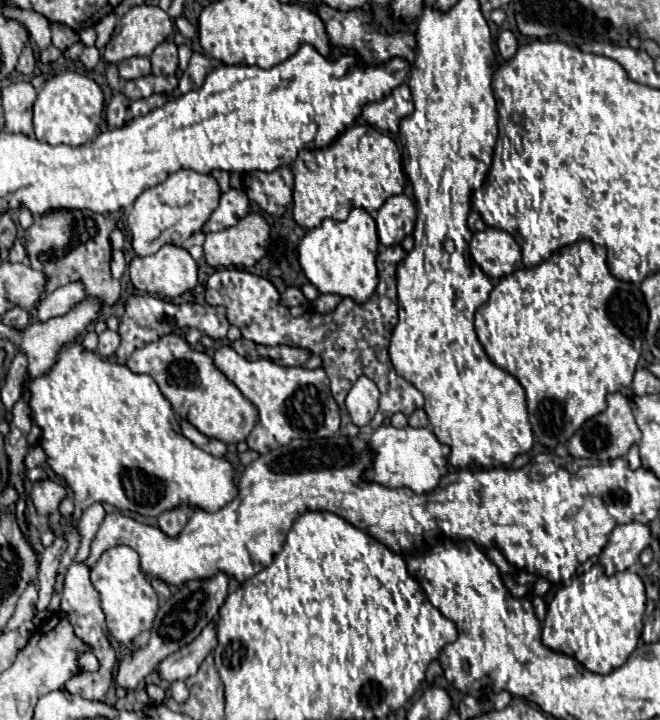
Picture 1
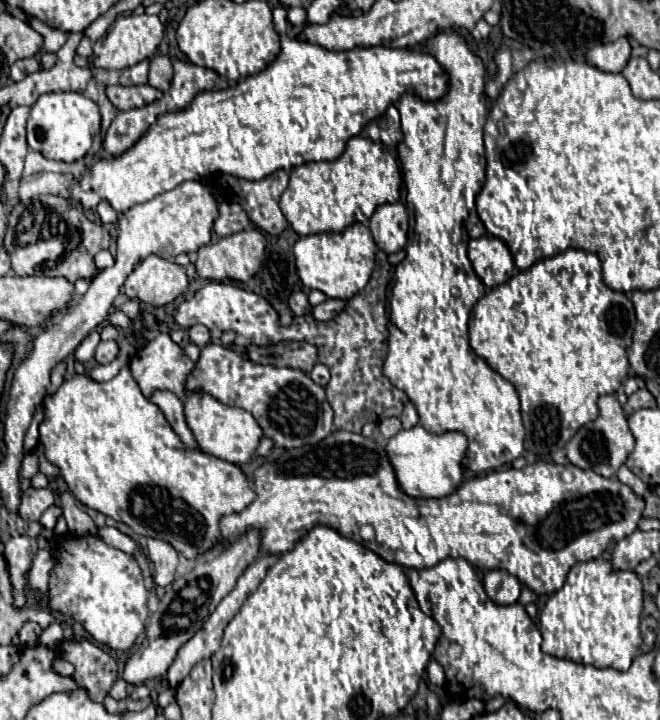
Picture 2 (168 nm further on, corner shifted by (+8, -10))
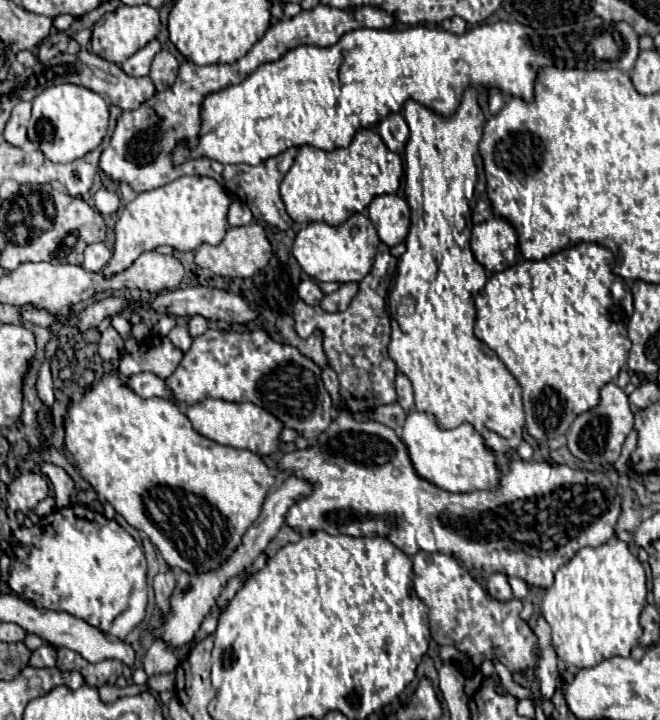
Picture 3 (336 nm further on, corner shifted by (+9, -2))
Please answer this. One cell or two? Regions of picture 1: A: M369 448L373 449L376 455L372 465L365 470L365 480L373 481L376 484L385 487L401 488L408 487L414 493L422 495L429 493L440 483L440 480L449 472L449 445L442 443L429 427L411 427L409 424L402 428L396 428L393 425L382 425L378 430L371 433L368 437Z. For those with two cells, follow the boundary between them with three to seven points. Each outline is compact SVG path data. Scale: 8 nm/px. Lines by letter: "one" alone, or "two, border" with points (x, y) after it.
A: one

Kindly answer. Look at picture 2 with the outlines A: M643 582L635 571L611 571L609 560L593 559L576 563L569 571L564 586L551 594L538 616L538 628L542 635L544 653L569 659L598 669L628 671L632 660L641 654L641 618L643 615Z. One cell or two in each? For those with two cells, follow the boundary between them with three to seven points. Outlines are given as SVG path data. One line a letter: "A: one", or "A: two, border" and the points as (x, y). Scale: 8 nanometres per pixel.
A: one

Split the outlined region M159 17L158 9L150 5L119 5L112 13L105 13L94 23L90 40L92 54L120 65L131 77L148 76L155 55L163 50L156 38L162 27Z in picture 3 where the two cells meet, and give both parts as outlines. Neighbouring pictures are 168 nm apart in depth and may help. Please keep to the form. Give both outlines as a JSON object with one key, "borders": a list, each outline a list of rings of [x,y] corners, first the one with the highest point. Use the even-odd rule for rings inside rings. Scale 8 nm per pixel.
{"borders":[[[[119,5],[112,13],[105,13],[94,23],[90,40],[92,54],[116,65],[122,65],[149,41],[156,39],[162,27],[162,20],[159,17],[158,9],[150,5]]],[[[157,38],[152,39],[145,47],[142,47],[137,53],[133,54],[132,57],[126,59],[126,61],[120,65],[121,69],[123,69],[127,75],[131,75],[131,77],[148,76],[155,55],[163,50],[161,46]]]]}

